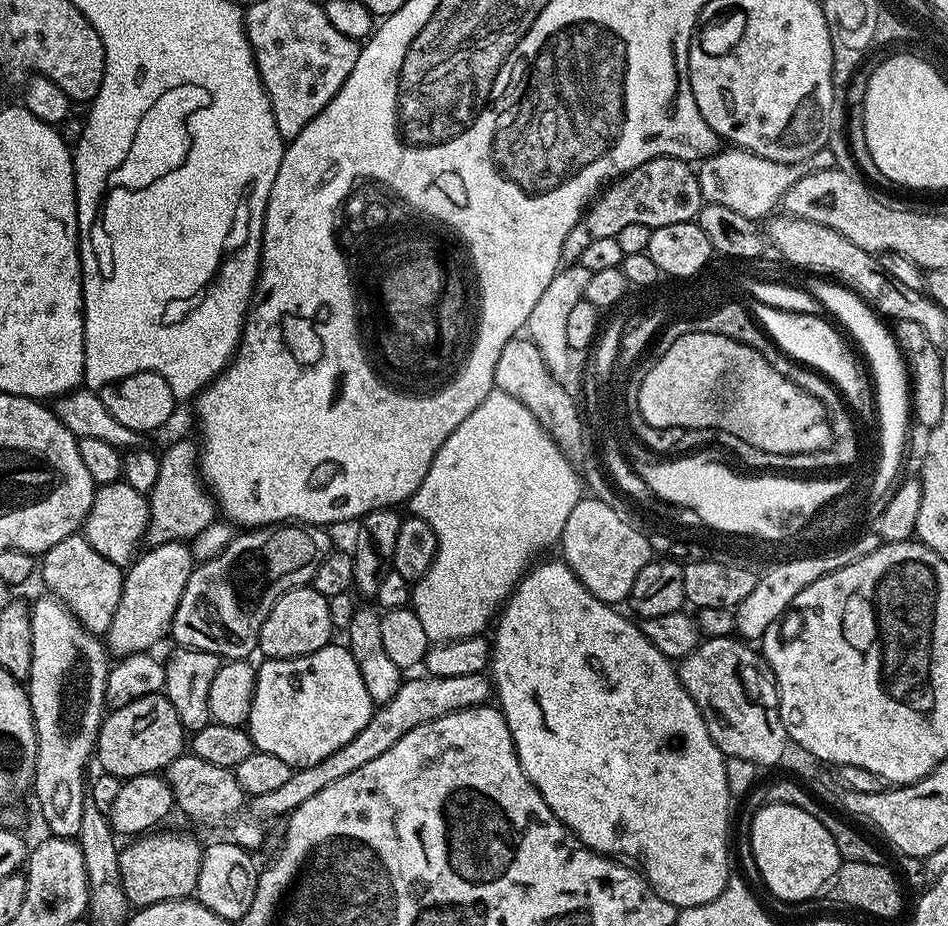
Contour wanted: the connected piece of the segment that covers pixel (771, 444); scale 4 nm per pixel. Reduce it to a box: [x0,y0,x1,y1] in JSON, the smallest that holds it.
[635,333,833,457]

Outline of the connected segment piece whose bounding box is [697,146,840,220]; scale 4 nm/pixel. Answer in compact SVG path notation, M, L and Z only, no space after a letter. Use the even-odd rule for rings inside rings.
M825 146L815 151L802 163L778 163L762 158L744 149L724 148L712 156L705 157L697 167L699 189L705 203L727 206L730 210L742 214L753 220L765 219L777 207L778 201L783 199L786 190L794 186L808 172L821 172L834 169L839 165L837 151Z

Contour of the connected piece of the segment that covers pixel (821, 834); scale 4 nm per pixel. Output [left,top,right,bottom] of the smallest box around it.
[752,803,842,900]

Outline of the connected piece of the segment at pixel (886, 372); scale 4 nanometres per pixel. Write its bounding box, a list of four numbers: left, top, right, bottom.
[804,277,911,419]

